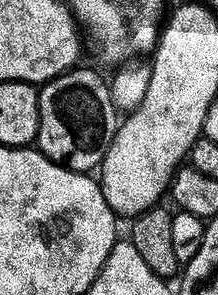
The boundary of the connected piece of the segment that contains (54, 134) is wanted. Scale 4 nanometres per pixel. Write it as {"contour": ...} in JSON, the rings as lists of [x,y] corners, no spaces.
{"contour":[[[80,66],[43,85],[39,94],[39,151],[47,160],[72,172],[95,173],[103,164],[118,127],[118,109],[112,101],[109,81]]]}

